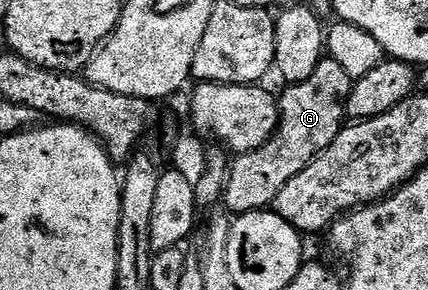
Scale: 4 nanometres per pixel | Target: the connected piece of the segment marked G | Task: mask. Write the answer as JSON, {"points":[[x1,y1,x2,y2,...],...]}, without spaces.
{"points":[[325,56,307,80,286,85,286,90,280,91,281,119,271,140,232,159,223,191,223,206,230,215,240,216,272,207,287,180,295,180,311,160,333,143,341,127,346,125,347,96,351,96,354,81,334,58]]}

